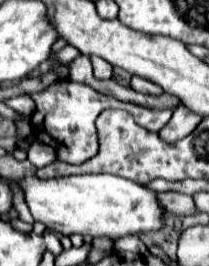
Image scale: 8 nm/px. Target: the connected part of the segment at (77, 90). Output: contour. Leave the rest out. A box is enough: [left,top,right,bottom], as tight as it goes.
[31,81,173,163]

